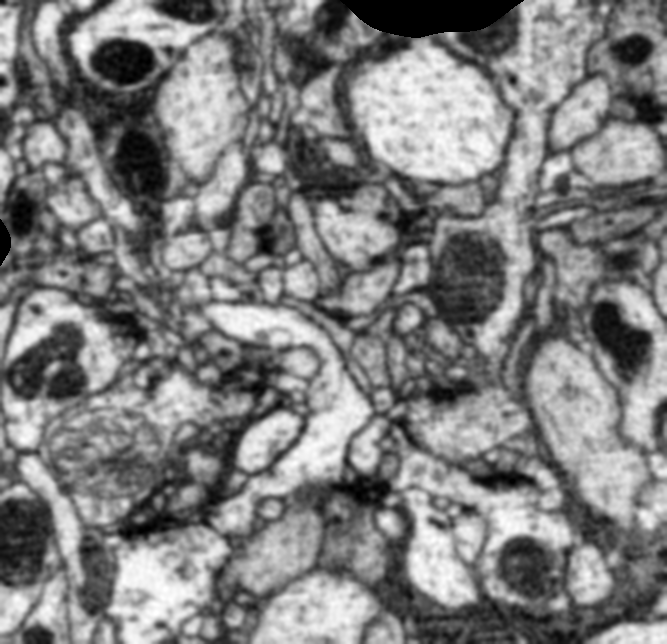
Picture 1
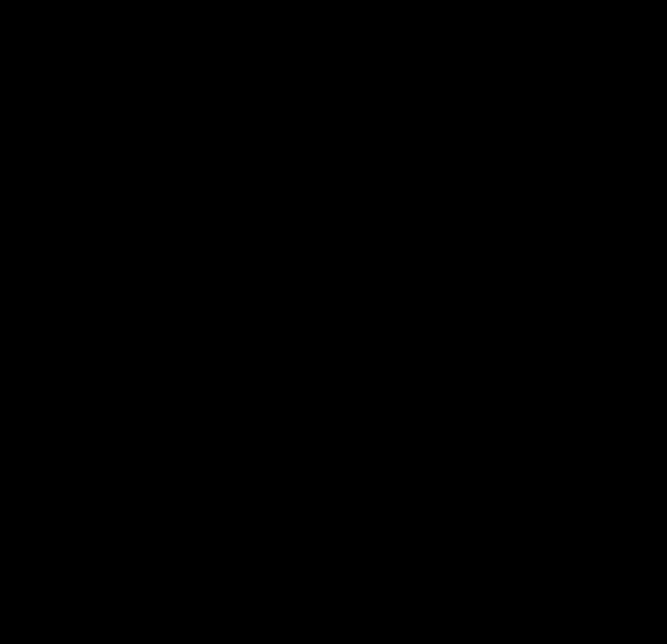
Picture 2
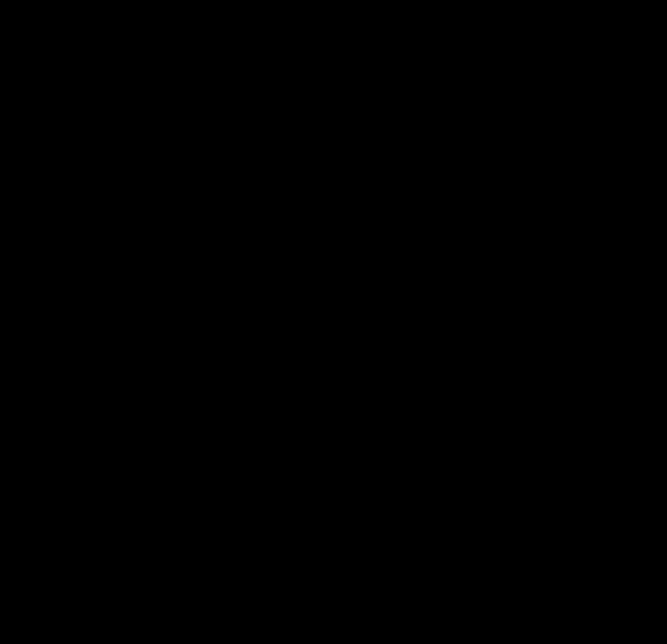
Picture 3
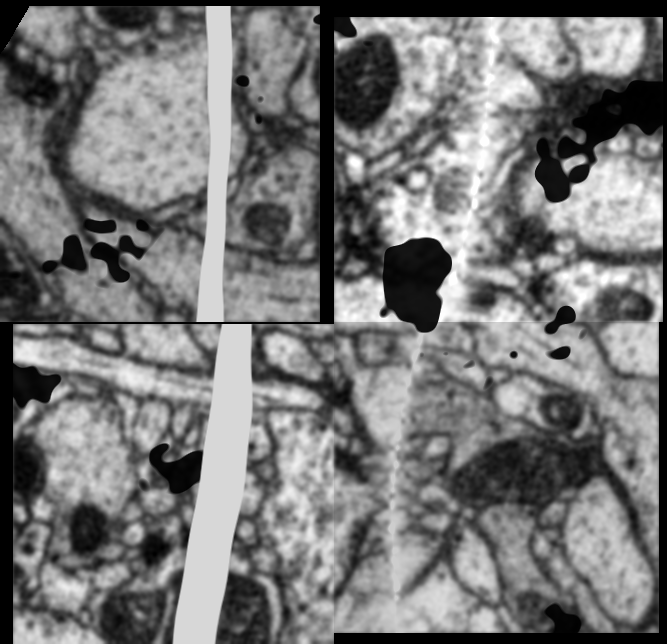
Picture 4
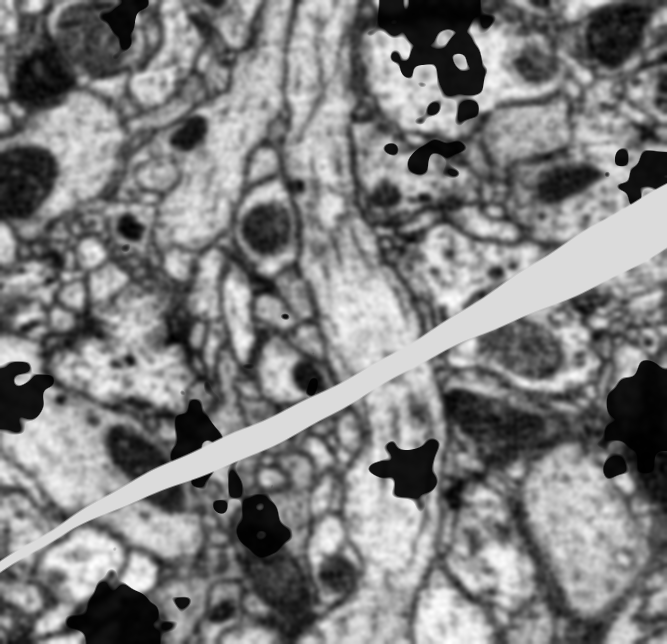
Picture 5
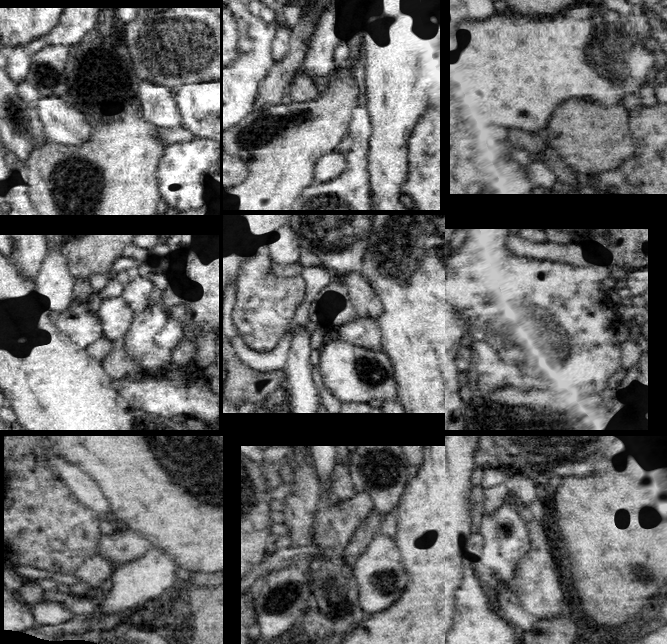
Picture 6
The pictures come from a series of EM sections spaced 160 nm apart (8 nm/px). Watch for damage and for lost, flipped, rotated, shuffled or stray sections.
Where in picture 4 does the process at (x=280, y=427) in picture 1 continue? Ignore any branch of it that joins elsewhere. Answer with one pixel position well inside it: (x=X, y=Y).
(x=380, y=394)

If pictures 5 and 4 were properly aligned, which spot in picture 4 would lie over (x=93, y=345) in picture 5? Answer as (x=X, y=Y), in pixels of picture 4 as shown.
(x=313, y=554)

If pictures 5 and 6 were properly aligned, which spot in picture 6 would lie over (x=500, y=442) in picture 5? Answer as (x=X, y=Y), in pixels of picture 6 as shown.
(x=534, y=441)

